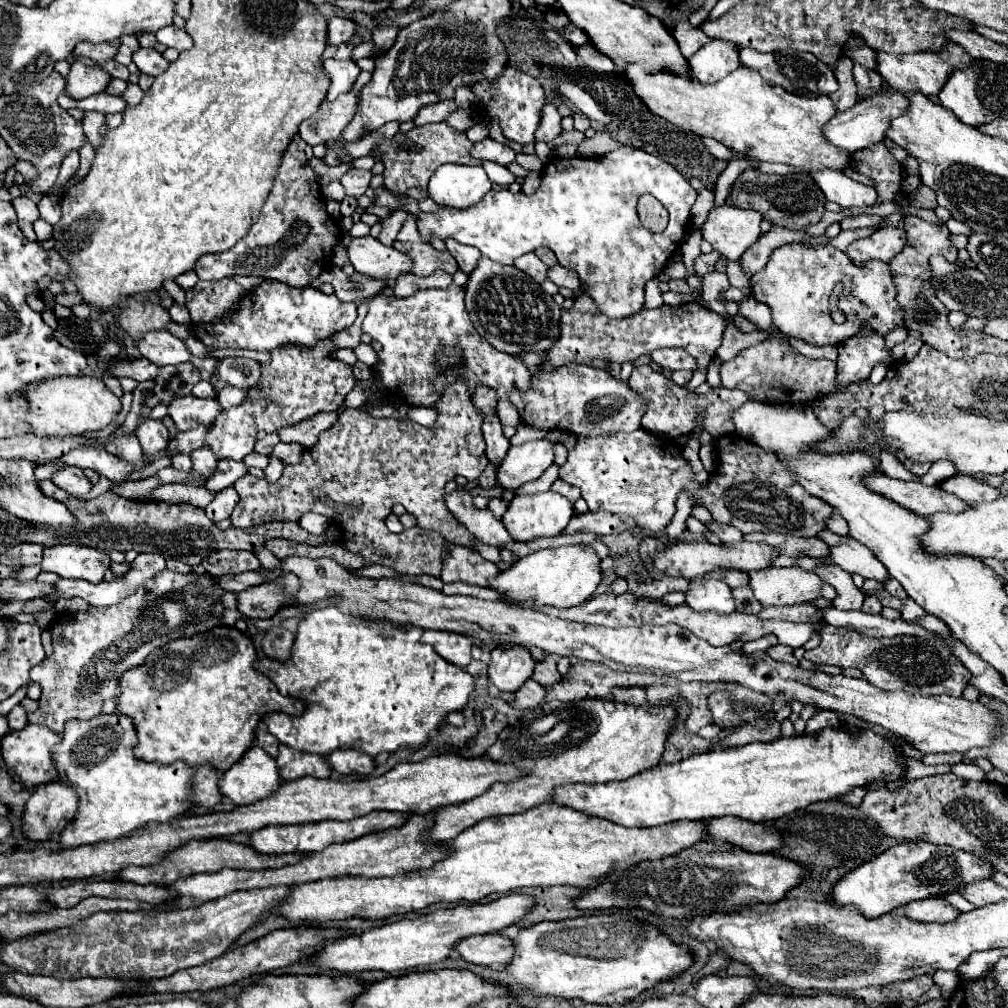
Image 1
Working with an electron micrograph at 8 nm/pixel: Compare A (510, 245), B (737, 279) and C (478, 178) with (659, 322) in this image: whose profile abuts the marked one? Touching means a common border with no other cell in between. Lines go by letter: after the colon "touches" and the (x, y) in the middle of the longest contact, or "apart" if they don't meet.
A: touches (606, 313)
B: apart
C: apart

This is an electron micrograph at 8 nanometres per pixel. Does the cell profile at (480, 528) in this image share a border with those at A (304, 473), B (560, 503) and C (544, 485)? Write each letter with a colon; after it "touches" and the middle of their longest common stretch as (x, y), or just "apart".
A: touches (456, 517)
B: touches (508, 531)
C: apart

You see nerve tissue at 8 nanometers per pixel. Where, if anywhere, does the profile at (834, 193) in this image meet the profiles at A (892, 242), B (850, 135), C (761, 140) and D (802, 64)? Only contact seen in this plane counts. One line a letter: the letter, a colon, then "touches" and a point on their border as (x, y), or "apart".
A: apart
B: apart
C: touches (828, 168)
D: apart

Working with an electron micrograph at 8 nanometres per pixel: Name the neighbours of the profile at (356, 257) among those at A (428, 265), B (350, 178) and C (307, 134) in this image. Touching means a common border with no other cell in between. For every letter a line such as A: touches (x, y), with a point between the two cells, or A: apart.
A: touches (404, 254)
B: apart
C: apart

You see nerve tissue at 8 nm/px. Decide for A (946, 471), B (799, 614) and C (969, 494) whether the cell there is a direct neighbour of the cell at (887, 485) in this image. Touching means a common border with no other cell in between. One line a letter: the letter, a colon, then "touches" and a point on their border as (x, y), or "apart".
A: touches (927, 484)
B: apart
C: touches (953, 493)

